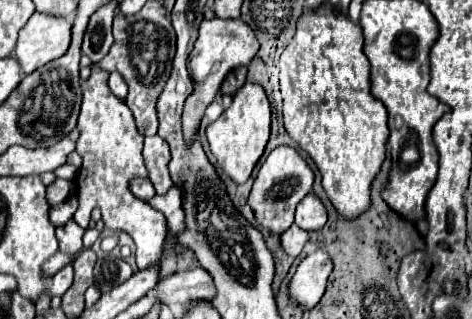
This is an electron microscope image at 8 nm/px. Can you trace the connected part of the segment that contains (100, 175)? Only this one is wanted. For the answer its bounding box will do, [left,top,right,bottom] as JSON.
[73,70,167,270]

